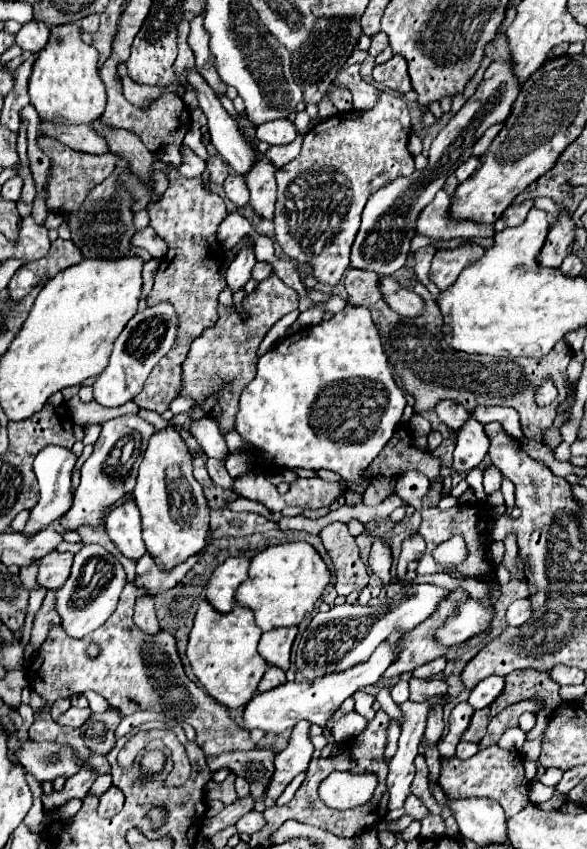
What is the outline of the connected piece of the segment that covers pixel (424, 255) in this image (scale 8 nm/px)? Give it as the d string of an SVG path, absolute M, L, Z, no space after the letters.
M428 245L417 250L414 253L415 259L414 271L418 279L426 286L426 288L432 294L433 300L436 302L440 294L440 291L438 290L436 285L430 280L429 277L430 267L435 253L436 249L431 245Z

